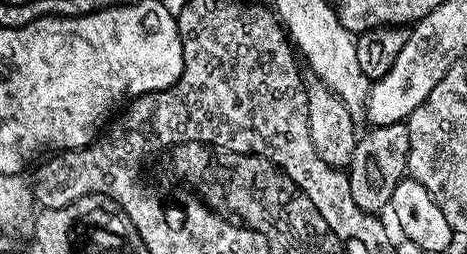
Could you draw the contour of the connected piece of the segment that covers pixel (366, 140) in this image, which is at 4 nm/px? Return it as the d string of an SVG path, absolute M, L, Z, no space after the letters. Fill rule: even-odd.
M405 122L390 126L373 126L370 134L362 133L351 156L347 173L351 184L351 197L363 212L380 215L384 206L393 201L395 188L401 182L409 165L409 128Z

